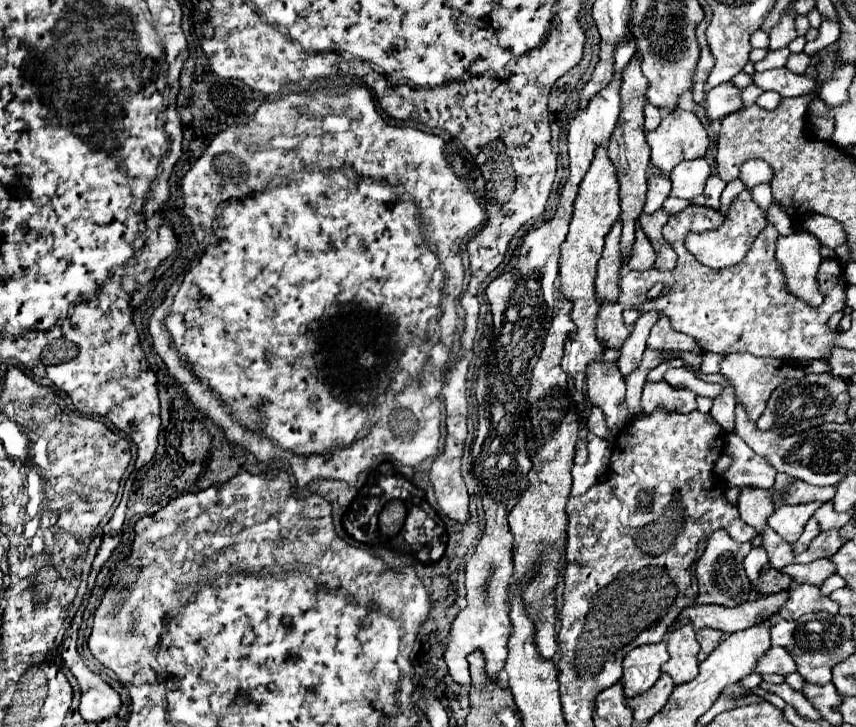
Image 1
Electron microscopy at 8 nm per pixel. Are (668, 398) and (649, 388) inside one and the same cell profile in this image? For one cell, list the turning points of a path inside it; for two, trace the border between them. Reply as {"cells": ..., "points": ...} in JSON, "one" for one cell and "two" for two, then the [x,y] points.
{"cells":"one","points":[[659,389]]}

